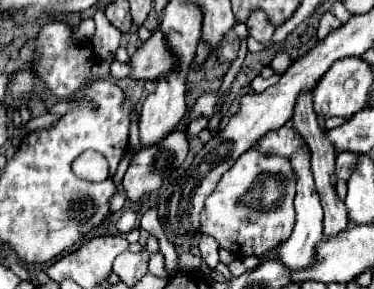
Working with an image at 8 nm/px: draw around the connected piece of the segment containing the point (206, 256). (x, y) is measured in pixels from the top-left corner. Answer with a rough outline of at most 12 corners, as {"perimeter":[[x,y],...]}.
{"perimeter":[[202,235],[198,249],[210,269],[218,261],[218,243],[212,237]]}

